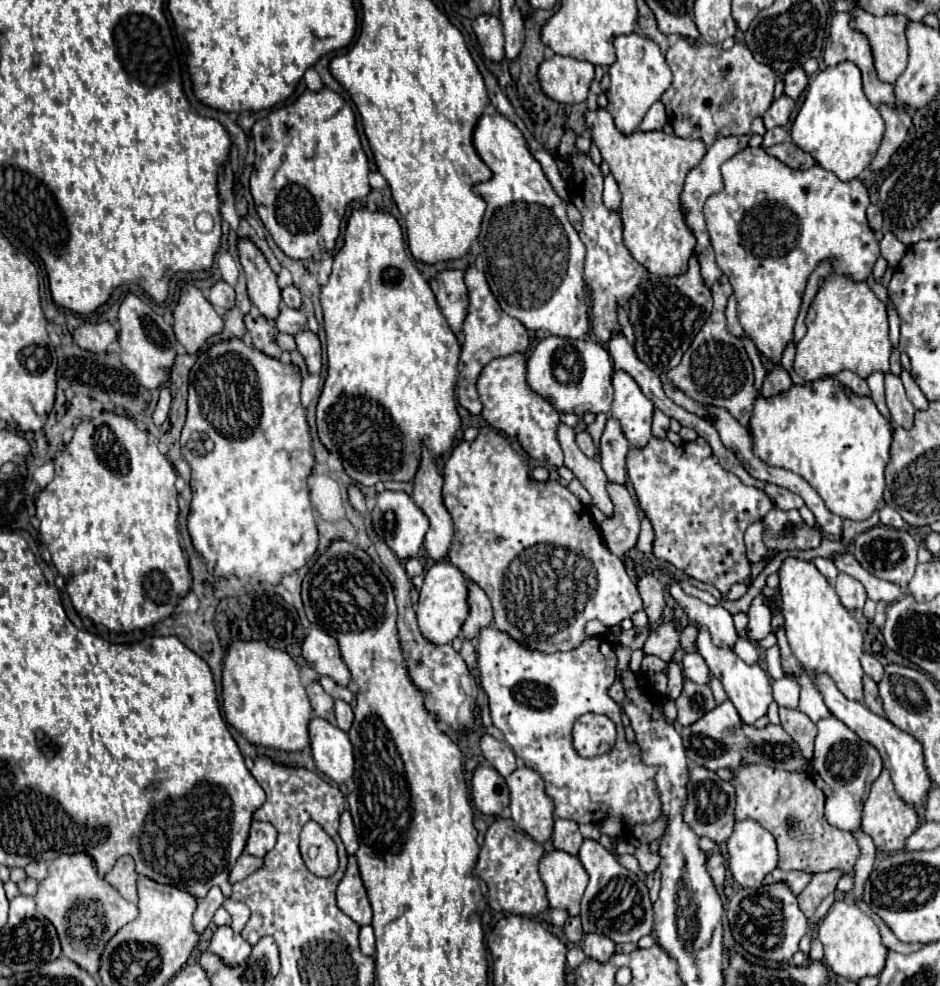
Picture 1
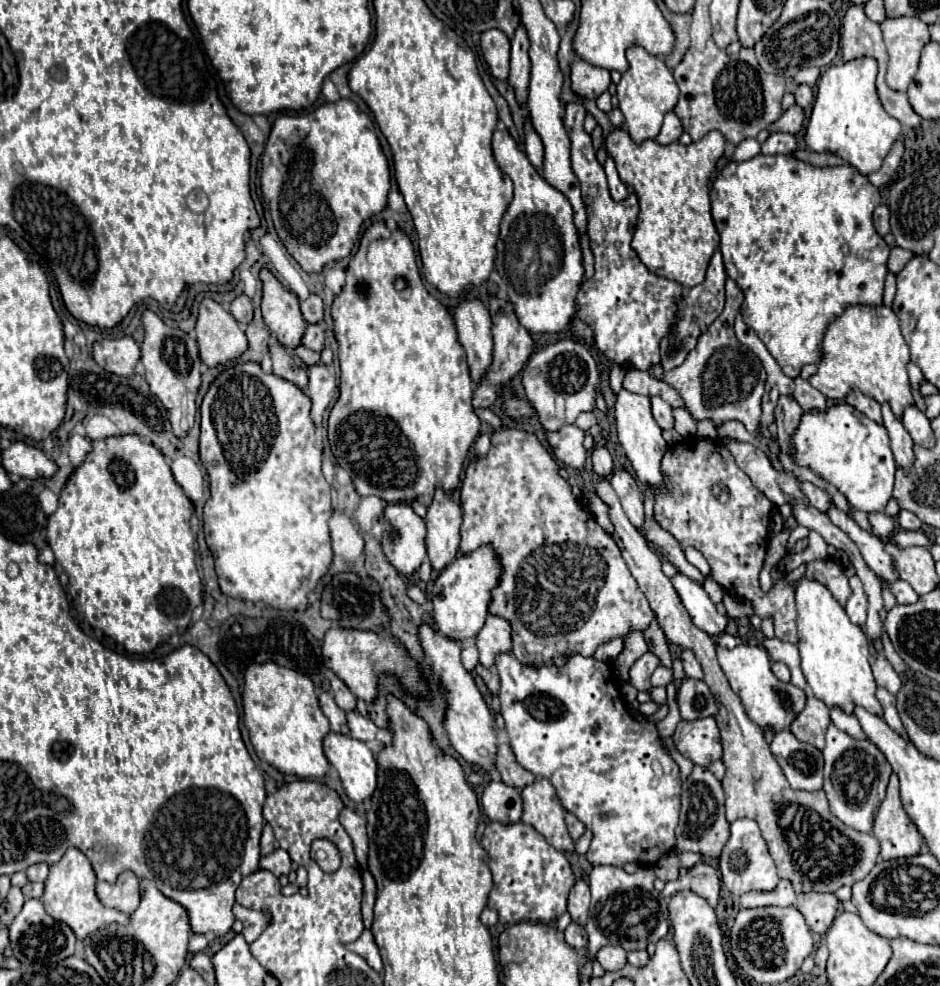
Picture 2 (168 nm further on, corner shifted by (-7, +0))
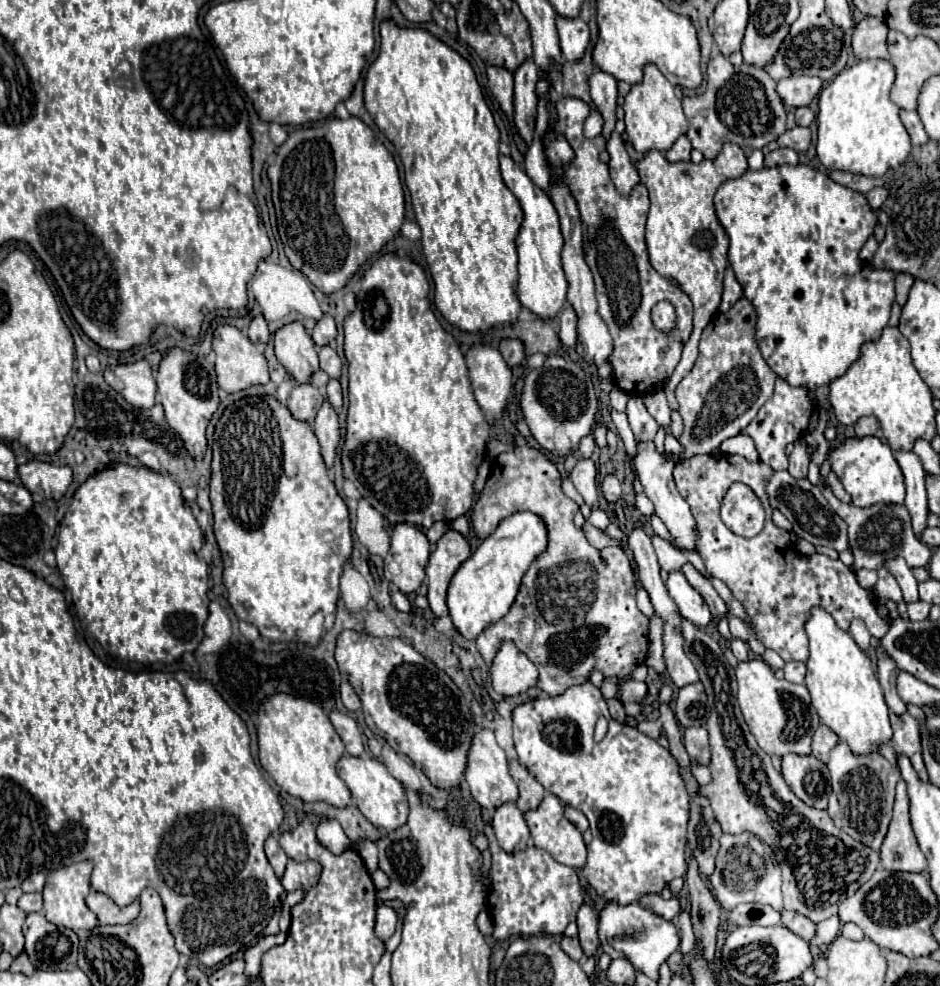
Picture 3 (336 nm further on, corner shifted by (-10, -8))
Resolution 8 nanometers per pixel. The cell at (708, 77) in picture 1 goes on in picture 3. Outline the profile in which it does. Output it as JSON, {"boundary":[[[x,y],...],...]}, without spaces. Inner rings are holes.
{"boundary":[[[725,56],[711,58],[707,66],[707,90],[701,96],[683,98],[683,110],[691,124],[687,138],[695,150],[699,150],[707,160],[715,160],[725,142],[739,144],[745,154],[749,150],[763,148],[765,144],[777,140],[785,128],[785,108],[775,92],[775,80],[767,76],[765,70],[751,64],[741,64],[735,68]]]}

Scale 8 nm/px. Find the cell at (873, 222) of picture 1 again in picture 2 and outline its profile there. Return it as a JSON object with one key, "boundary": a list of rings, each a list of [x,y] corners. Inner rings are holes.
{"boundary":[[[880,204],[874,210],[874,228],[880,236],[886,236],[890,232],[890,224],[888,224],[888,206]]]}

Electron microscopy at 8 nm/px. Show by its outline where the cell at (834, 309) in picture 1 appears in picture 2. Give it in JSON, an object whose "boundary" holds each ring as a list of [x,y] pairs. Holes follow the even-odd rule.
{"boundary":[[[884,304],[848,306],[828,324],[822,340],[822,358],[818,362],[818,370],[808,378],[808,382],[830,400],[844,400],[852,388],[860,388],[880,404],[888,400],[892,412],[900,418],[902,410],[912,404],[906,372],[908,360],[910,352],[900,334],[898,316],[892,312],[892,308]]]}

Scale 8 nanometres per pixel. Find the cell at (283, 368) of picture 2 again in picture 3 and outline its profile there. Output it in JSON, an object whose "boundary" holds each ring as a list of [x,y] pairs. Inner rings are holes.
{"boundary":[[[297,384],[297,388],[291,394],[291,400],[289,400],[289,412],[291,412],[291,416],[295,416],[295,420],[313,424],[323,400],[325,398],[313,384]]]}

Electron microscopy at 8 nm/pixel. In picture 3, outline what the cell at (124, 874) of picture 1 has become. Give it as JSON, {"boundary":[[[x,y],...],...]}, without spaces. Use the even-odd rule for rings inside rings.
{"boundary":[[[91,890],[87,896],[87,906],[97,916],[99,924],[131,924],[139,914],[139,902],[133,902],[125,908],[119,908],[109,896]]]}

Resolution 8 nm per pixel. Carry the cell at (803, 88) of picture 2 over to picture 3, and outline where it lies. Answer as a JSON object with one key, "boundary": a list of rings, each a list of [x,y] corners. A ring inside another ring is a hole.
{"boundary":[[[803,106],[803,108],[797,108],[797,112],[795,112],[795,120],[797,120],[799,126],[809,126],[809,124],[815,120],[815,114],[811,112],[811,108]]]}

